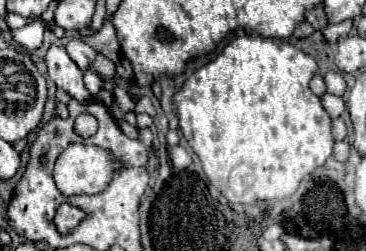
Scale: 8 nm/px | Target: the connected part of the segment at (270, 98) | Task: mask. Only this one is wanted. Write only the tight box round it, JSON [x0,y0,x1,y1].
[174,36,334,204]

